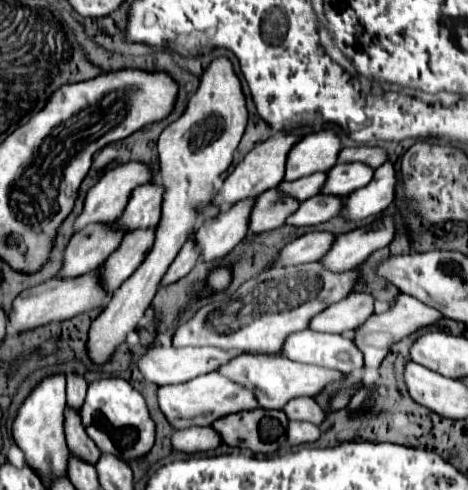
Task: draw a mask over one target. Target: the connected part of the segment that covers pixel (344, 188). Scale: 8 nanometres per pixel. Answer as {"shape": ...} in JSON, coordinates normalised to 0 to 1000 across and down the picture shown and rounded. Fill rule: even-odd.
{"shape":[[[756,331],[756,335],[718,335],[701,351],[701,367],[688,384],[688,396],[718,396],[718,400],[744,400],[748,392],[782,380],[791,363],[799,359],[799,347],[782,335]]]}

